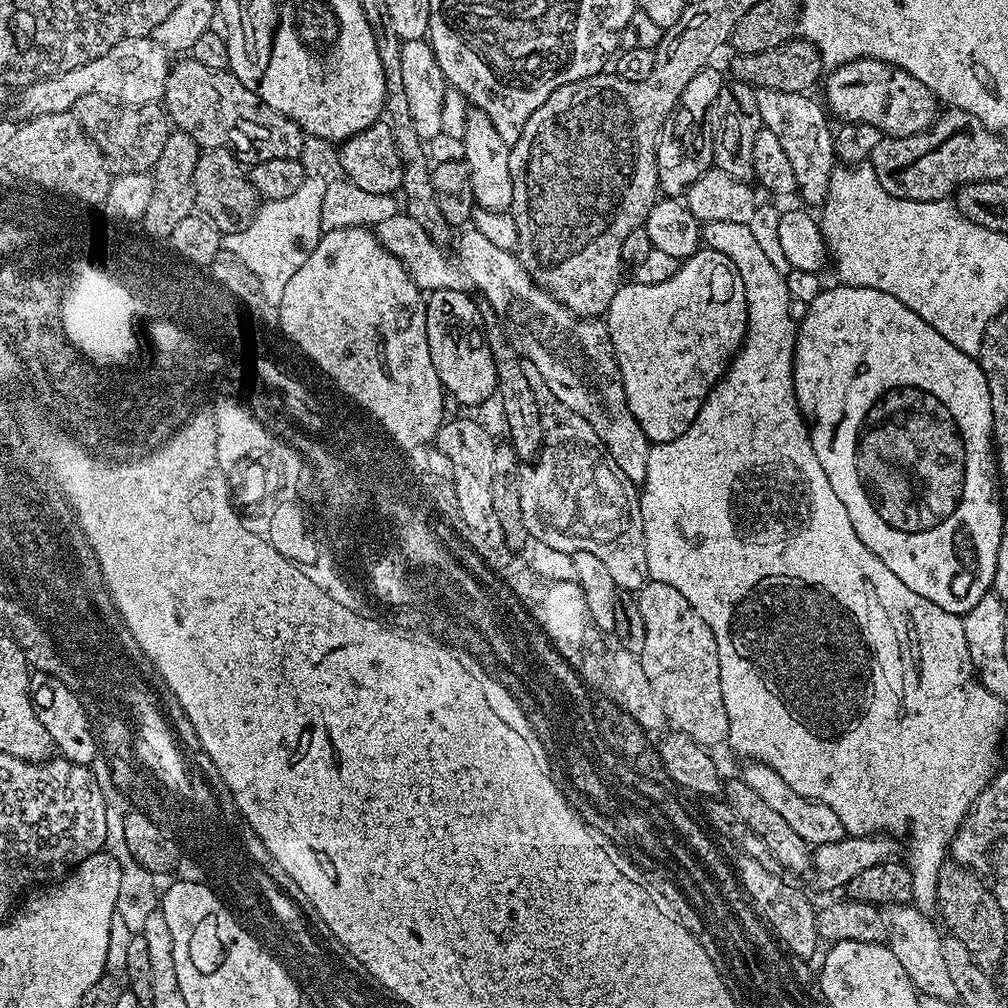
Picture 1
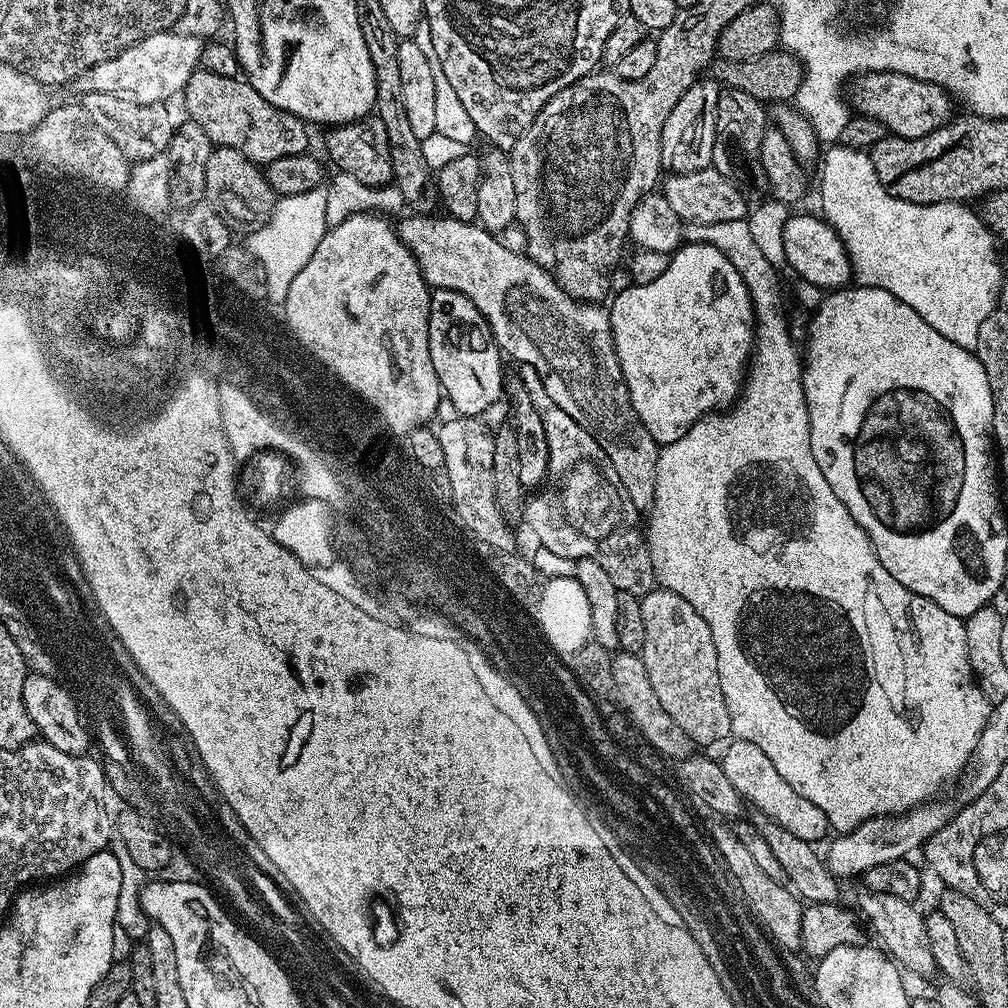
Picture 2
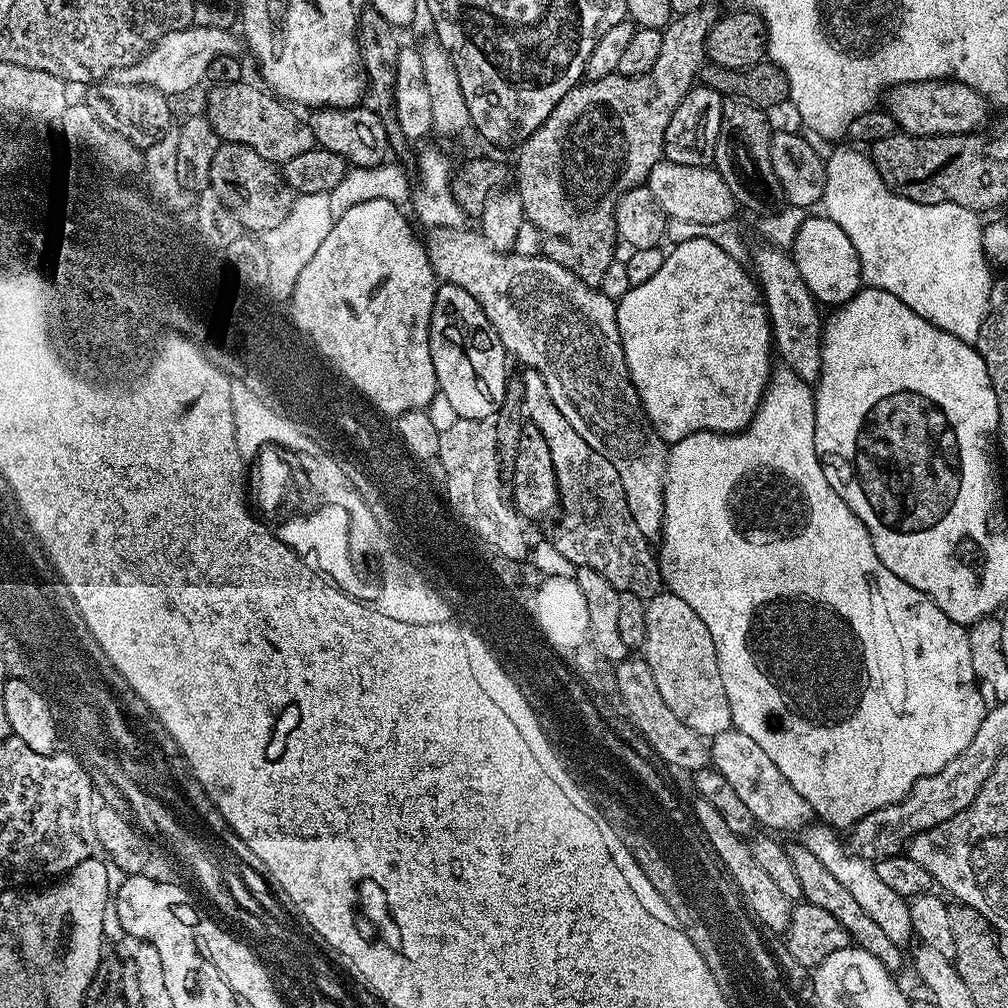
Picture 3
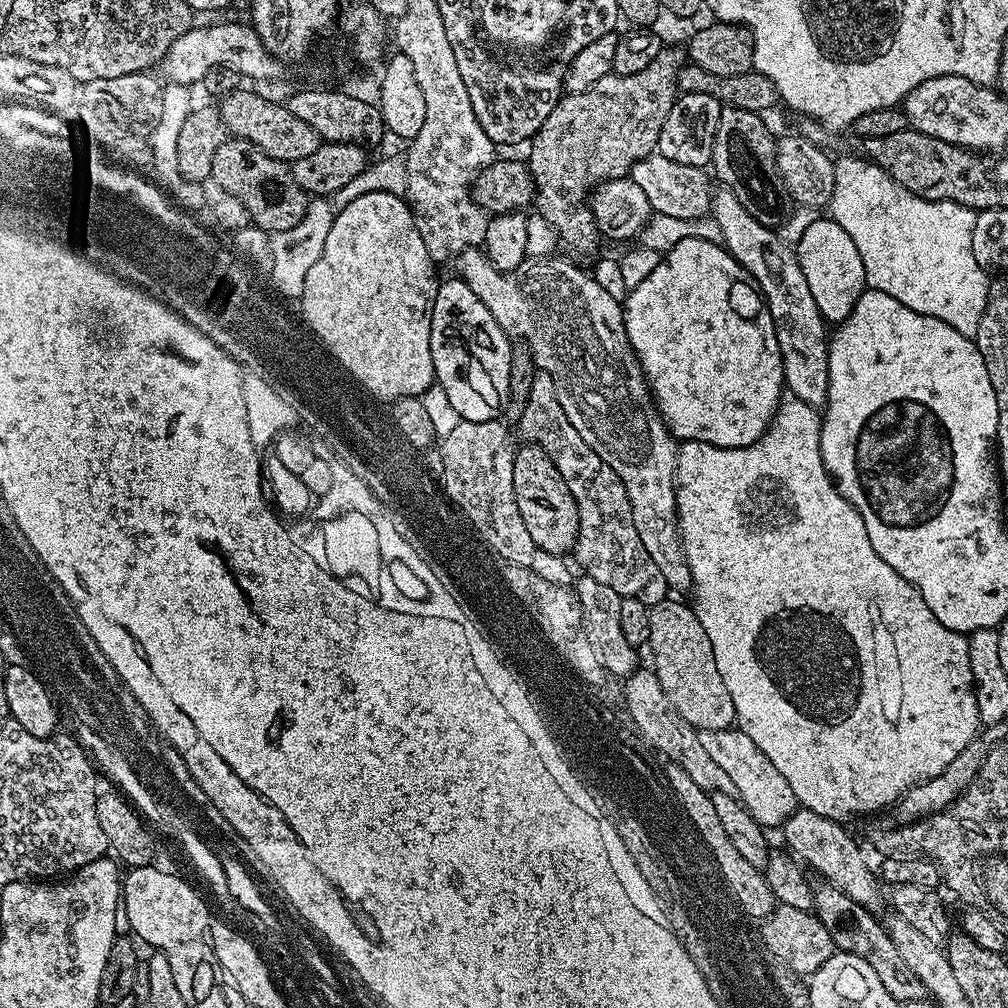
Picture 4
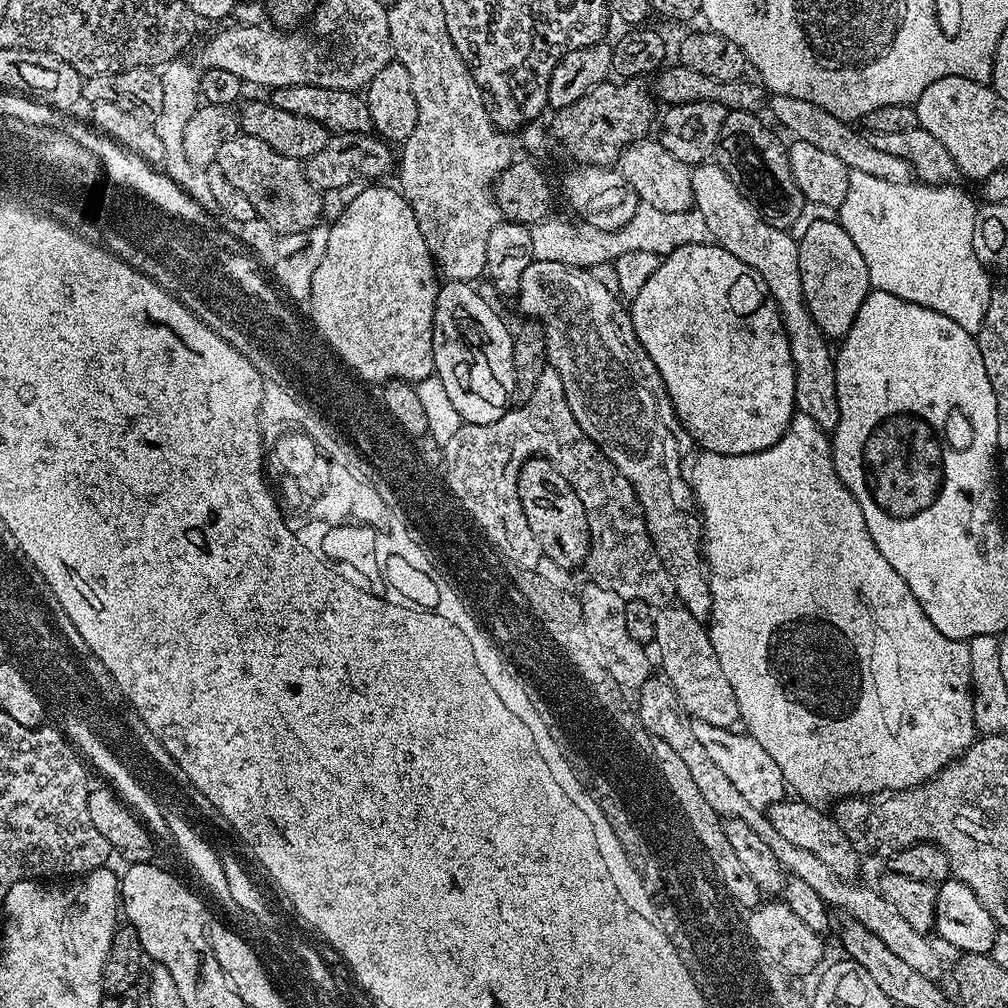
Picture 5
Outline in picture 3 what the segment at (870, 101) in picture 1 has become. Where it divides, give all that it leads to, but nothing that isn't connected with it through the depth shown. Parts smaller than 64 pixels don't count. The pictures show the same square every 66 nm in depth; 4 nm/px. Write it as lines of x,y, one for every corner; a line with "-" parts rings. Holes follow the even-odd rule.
923,80
893,84
886,92
886,110
894,118
897,129
910,136
957,136
983,129
989,123
990,105
982,94
957,80

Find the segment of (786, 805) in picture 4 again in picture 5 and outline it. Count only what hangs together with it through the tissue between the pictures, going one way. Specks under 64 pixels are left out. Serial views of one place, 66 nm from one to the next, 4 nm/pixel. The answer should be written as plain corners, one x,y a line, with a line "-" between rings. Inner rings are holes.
692,720
692,729
694,738
698,738
706,750
706,758
710,758
710,762
714,762
714,766
718,766
726,778
730,778
730,786
734,786
734,790
738,790
738,794
742,794
750,806
767,810
785,799
786,785
782,770
778,770
778,762
774,762
774,758
770,758
770,754
758,746
755,738
732,728
715,728
701,720

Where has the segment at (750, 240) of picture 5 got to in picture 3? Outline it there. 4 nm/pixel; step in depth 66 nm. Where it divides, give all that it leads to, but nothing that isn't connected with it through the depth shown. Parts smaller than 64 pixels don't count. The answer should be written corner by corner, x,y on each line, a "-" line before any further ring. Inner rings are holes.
760,246
760,249
756,252
756,272
754,268
754,276
758,281
758,286
762,291
762,299
764,302
764,307
768,310
768,320
772,324
772,339
774,341
775,351
778,353
782,359
783,367
794,370
794,374
798,374
798,378
805,381
809,385
815,385
816,379
820,377
820,371
822,370
822,334
824,333
824,325
822,323
822,315
820,316
821,305
818,303
815,296
810,294
810,290
806,286
806,282
802,282
802,274
798,274
798,266
792,261
791,255
785,249
774,248
771,246

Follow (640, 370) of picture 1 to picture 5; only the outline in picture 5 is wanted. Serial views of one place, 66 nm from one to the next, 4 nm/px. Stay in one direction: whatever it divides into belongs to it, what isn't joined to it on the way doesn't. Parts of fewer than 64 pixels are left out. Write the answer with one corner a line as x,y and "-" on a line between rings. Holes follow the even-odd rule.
715,242
682,246
671,252
669,256
663,257
660,268
654,270
654,274
650,274
646,286
642,286
642,290
638,290
638,294
631,297
630,315
638,342
646,350
653,366
660,371
668,397
672,399
676,417
680,419
681,424
688,431
688,435
703,451
718,454
754,454
774,446
774,442
778,442
778,438
782,438
784,429
787,428
797,411
796,395
794,394
796,375
793,372
788,339
785,338
780,326
780,313
776,311
772,303
772,295
768,293
767,286
760,281
753,268
746,266
746,262
734,258
734,254
730,254

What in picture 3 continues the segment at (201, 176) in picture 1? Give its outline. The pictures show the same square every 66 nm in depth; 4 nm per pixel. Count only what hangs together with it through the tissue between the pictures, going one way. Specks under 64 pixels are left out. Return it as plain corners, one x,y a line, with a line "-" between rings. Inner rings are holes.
221,143
218,154
214,154
214,166
210,166
210,186
252,234
263,234
281,225
294,203
294,193
283,171
262,158
258,150
241,144

